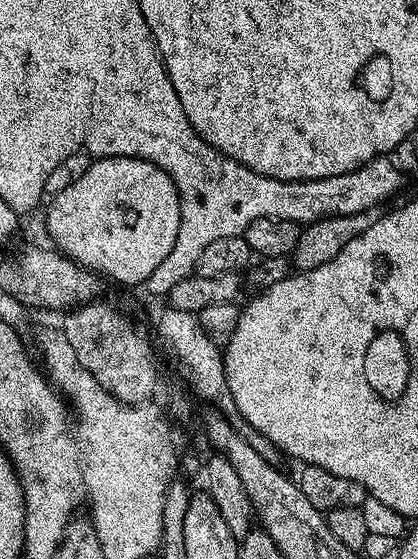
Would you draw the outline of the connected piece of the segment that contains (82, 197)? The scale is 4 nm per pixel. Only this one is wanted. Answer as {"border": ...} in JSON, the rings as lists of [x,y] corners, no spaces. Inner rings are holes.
{"border":[[[101,156],[92,159],[89,170],[85,170],[77,182],[65,186],[61,194],[50,197],[49,203],[47,232],[51,235],[50,243],[80,268],[87,268],[119,284],[146,285],[149,274],[153,274],[153,270],[165,262],[169,250],[173,250],[181,226],[181,202],[173,178],[165,174],[165,170],[153,166],[153,162],[136,156]]]}

